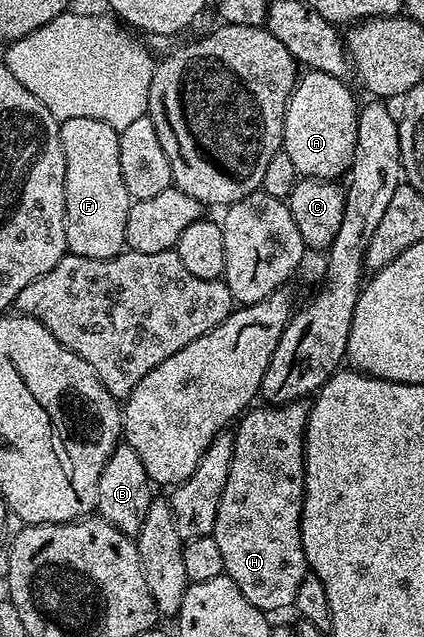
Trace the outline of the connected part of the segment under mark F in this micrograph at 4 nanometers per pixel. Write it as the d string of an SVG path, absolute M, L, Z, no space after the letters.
M78 116L77 118L63 119L60 122L60 139L62 140L62 152L66 156L66 244L68 245L68 253L86 256L87 258L112 258L125 249L126 216L130 212L133 203L133 199L129 198L126 192L126 184L122 180L122 168L118 164L118 140L120 135L114 128L110 128L108 122Z

